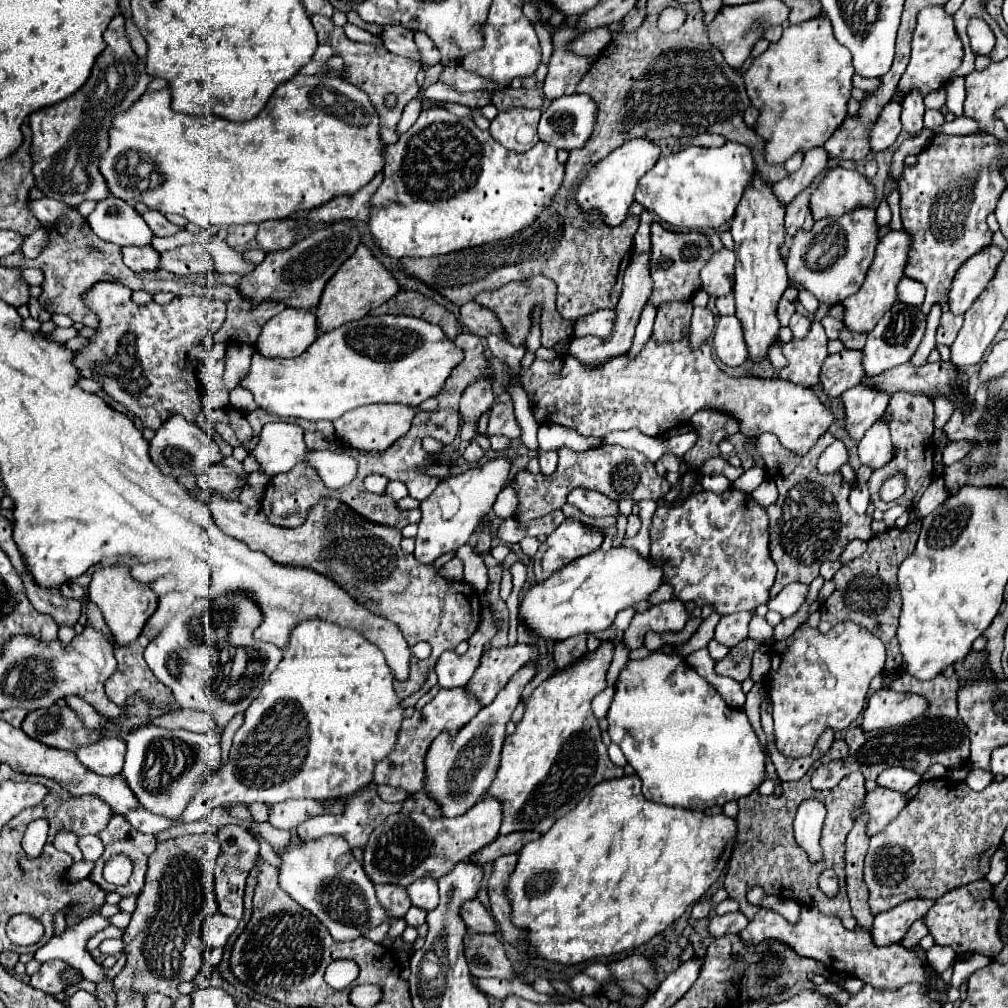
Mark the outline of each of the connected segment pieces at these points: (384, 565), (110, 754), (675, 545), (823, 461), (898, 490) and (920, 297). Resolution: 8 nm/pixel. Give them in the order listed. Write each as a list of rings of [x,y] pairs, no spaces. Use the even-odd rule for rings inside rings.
[[[214,495],[208,501],[216,525],[230,537],[244,541],[250,549],[260,549],[276,563],[310,567],[324,577],[330,577],[338,587],[342,587],[352,599],[366,605],[372,613],[398,625],[406,643],[414,647],[420,641],[430,643],[432,653],[428,659],[410,657],[410,677],[406,681],[394,681],[396,695],[400,699],[416,693],[424,681],[426,673],[434,669],[436,659],[442,651],[456,649],[458,643],[468,641],[478,623],[482,605],[478,591],[468,583],[450,583],[434,567],[422,565],[414,555],[400,549],[400,529],[390,529],[390,525],[374,525],[364,517],[358,517],[354,509],[342,505],[334,497],[322,499],[300,527],[282,529],[270,525],[268,517],[258,507],[246,507],[240,501],[226,501]],[[392,589],[400,589],[392,593]]]
[[[102,737],[100,741],[80,747],[76,757],[94,773],[100,775],[120,775],[124,765],[126,741],[118,737]]]
[[[726,491],[724,495],[716,495],[716,493],[694,493],[690,495],[690,499],[686,499],[684,503],[676,505],[676,507],[668,507],[668,505],[660,505],[654,513],[654,519],[652,519],[652,549],[650,549],[650,555],[656,559],[656,561],[664,561],[664,583],[672,585],[674,587],[674,597],[680,599],[680,601],[694,601],[698,607],[706,605],[706,603],[714,603],[714,609],[720,613],[720,615],[730,615],[730,613],[738,613],[738,611],[754,611],[758,605],[766,603],[768,597],[770,597],[770,587],[774,583],[774,577],[776,577],[776,565],[774,561],[770,559],[770,553],[768,553],[768,517],[766,517],[766,511],[764,507],[760,507],[756,501],[752,501],[750,495],[744,495],[740,491]]]
[[[836,439],[818,459],[818,471],[828,475],[828,473],[838,473],[840,467],[848,463],[848,451],[840,439]]]
[[[894,473],[894,475],[890,475],[890,477],[884,481],[884,485],[880,487],[880,499],[882,499],[882,501],[894,501],[894,499],[902,497],[904,491],[906,491],[906,481],[904,481],[904,479],[906,479],[904,473]]]
[[[904,276],[897,287],[898,301],[910,303],[910,305],[922,305],[925,299],[925,286],[911,278]]]

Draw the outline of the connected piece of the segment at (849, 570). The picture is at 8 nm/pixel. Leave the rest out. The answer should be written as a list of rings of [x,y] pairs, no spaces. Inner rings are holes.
[[[918,519],[910,521],[906,525],[906,529],[892,527],[880,535],[874,535],[868,541],[868,549],[858,559],[842,565],[840,571],[836,571],[836,575],[832,579],[836,583],[836,591],[820,605],[822,619],[820,619],[818,629],[822,633],[828,633],[828,629],[834,627],[836,623],[854,621],[854,623],[870,629],[876,637],[880,637],[884,641],[890,661],[894,661],[894,665],[898,667],[902,661],[902,655],[900,655],[898,641],[896,641],[896,627],[898,627],[902,599],[900,599],[900,591],[898,591],[898,583],[896,583],[896,571],[898,571],[900,563],[914,551],[918,533],[920,533]]]

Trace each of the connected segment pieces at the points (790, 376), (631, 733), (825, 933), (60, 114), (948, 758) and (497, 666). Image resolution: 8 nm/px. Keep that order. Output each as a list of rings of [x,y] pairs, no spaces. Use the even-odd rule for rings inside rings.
[[[814,321],[808,337],[792,339],[782,345],[782,353],[788,359],[784,369],[776,369],[778,379],[786,379],[804,387],[820,385],[822,363],[828,357],[828,337],[820,321]]]
[[[652,653],[646,659],[628,661],[618,677],[606,719],[612,743],[622,749],[642,779],[642,793],[650,801],[704,811],[712,803],[724,805],[726,801],[744,797],[764,781],[764,753],[746,713],[728,707],[718,691],[680,655]]]
[[[802,907],[800,921],[796,925],[788,923],[780,913],[772,909],[758,911],[756,917],[746,925],[746,929],[740,933],[744,943],[760,943],[764,939],[778,939],[790,945],[798,955],[812,957],[828,967],[832,973],[848,973],[854,975],[868,985],[874,985],[876,989],[900,989],[908,983],[924,983],[926,971],[922,967],[922,961],[908,953],[902,945],[890,945],[890,947],[876,947],[870,931],[856,927],[854,931],[848,931],[838,917],[826,917],[818,909]]]
[[[122,13],[114,15],[104,39],[108,47],[98,55],[88,81],[68,99],[30,115],[30,155],[34,161],[32,173],[36,187],[42,189],[46,197],[66,201],[74,207],[86,199],[102,201],[108,197],[106,181],[98,171],[98,153],[106,149],[112,117],[126,111],[154,79],[146,73],[146,61],[130,51]]]
[[[900,673],[892,682],[890,689],[926,695],[928,711],[912,723],[890,729],[890,733],[862,733],[860,727],[848,727],[848,733],[846,733],[846,743],[850,747],[848,757],[828,761],[828,763],[820,765],[818,769],[814,769],[814,773],[812,773],[814,789],[820,789],[820,781],[818,781],[820,771],[824,775],[822,789],[832,789],[840,783],[840,779],[844,779],[852,771],[860,771],[864,775],[864,779],[872,779],[872,773],[870,773],[872,769],[868,763],[878,763],[882,769],[900,765],[900,767],[914,769],[916,773],[924,775],[934,763],[940,763],[944,767],[958,767],[968,761],[970,743],[968,743],[968,735],[960,735],[960,719],[956,713],[956,689],[958,689],[956,675],[952,679],[938,675],[930,681],[918,681],[916,677],[910,677],[908,673]],[[842,763],[848,763],[848,765],[842,765]]]
[[[516,643],[512,647],[508,645],[502,649],[488,649],[484,651],[480,665],[466,687],[482,701],[482,705],[488,705],[518,669],[522,669],[526,663],[538,661],[538,657],[538,647],[526,643]]]

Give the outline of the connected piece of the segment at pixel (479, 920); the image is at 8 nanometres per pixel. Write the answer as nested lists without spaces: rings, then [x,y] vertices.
[[[478,899],[466,901],[462,905],[462,919],[466,923],[466,927],[474,929],[476,933],[496,933],[496,923],[494,917],[484,909],[484,905]]]

